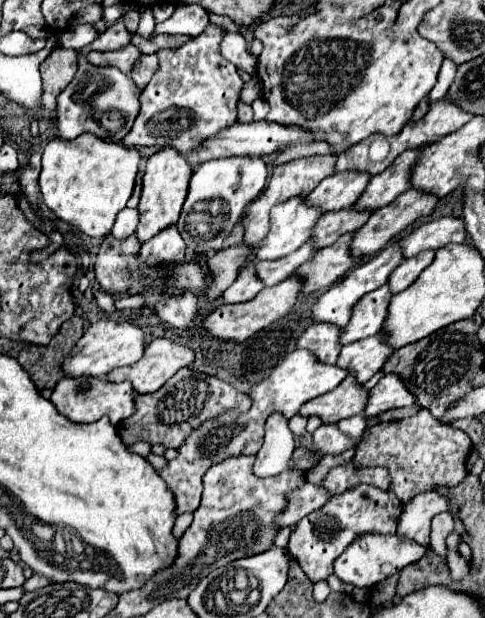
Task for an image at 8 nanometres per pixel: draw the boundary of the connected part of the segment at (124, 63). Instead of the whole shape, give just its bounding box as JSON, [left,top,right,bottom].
[85,44,139,72]

